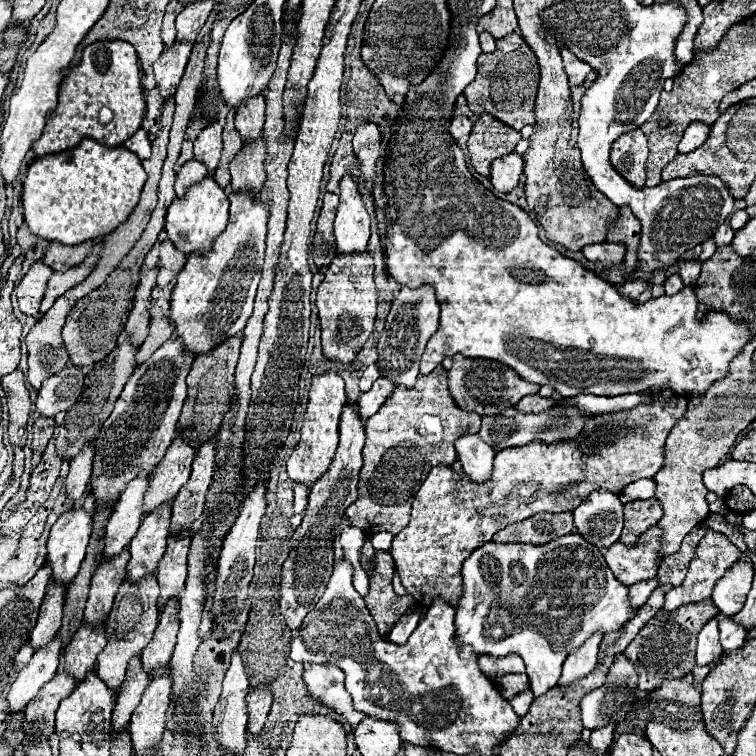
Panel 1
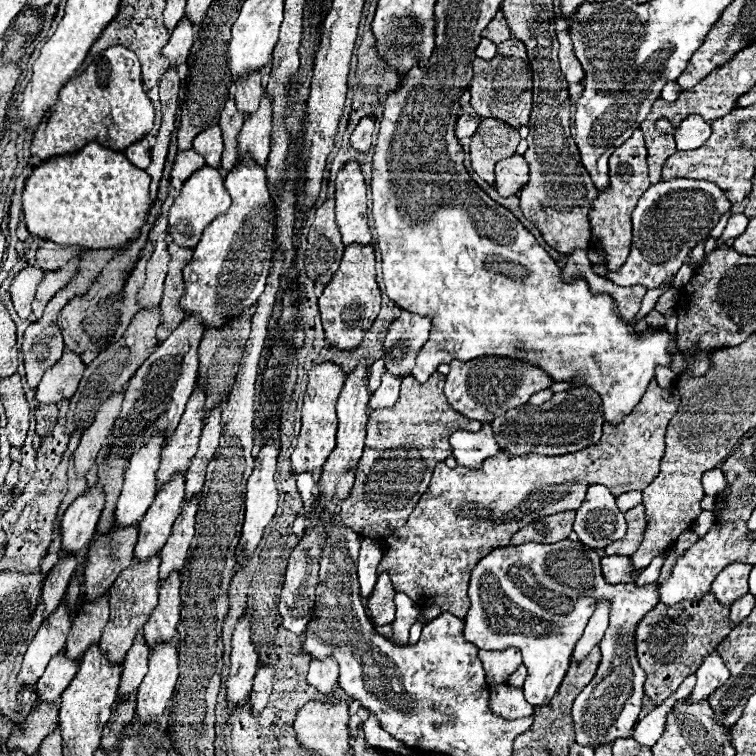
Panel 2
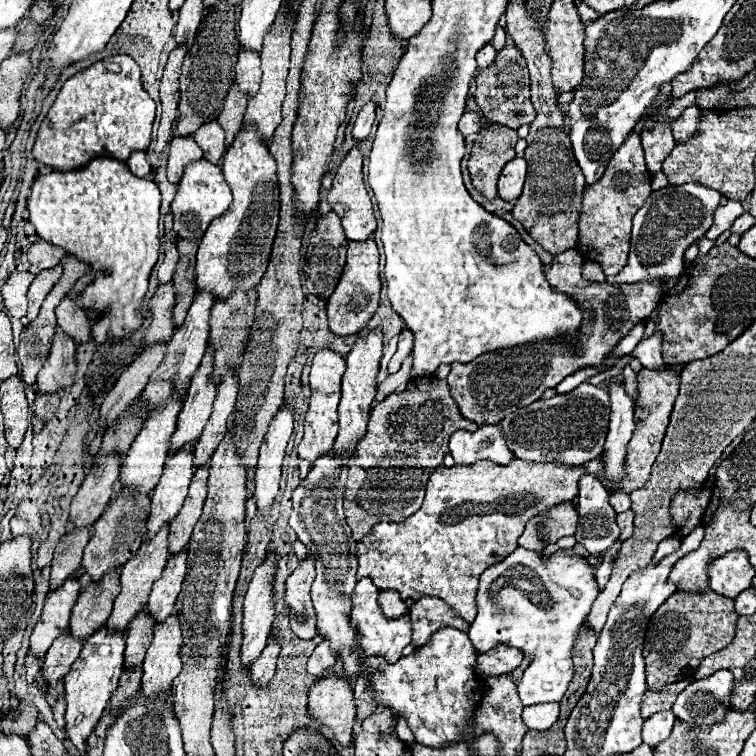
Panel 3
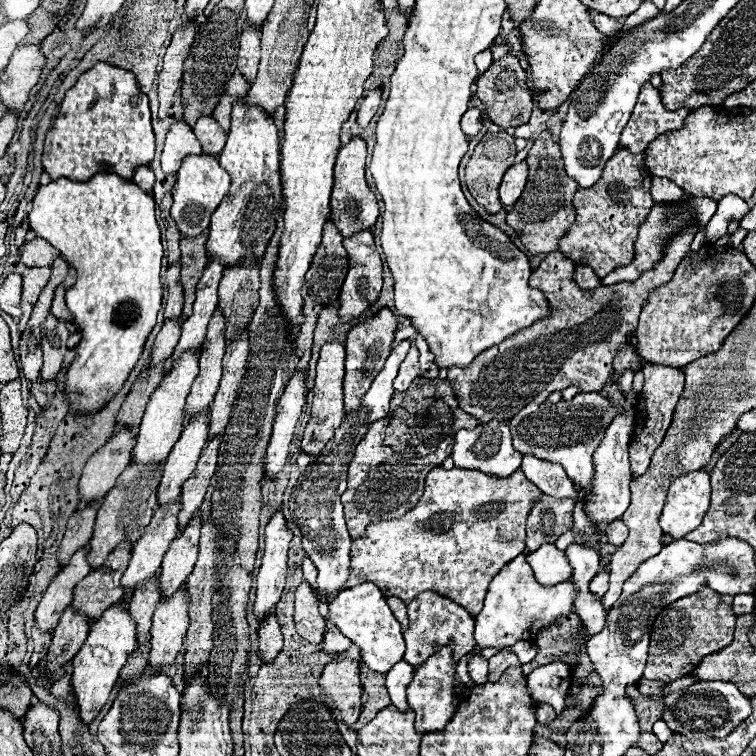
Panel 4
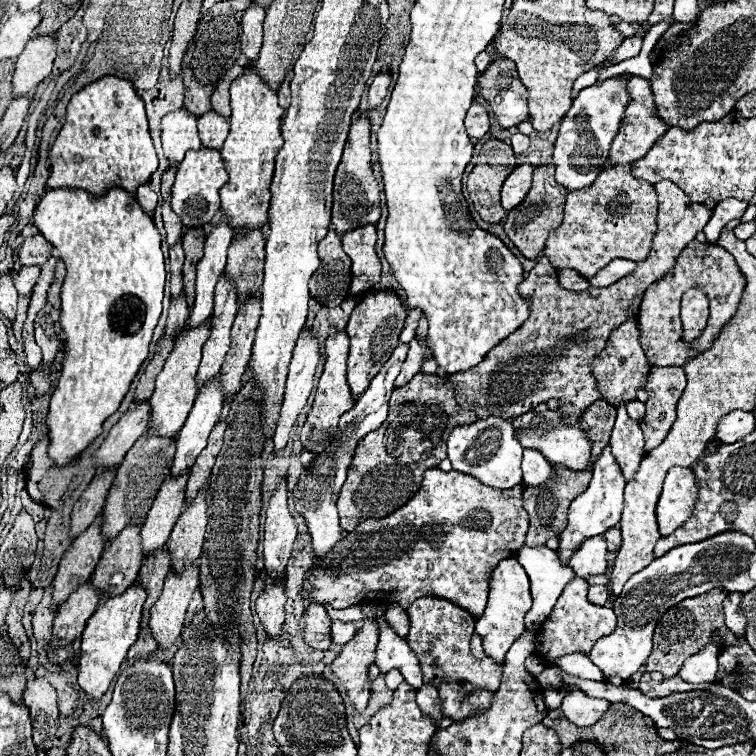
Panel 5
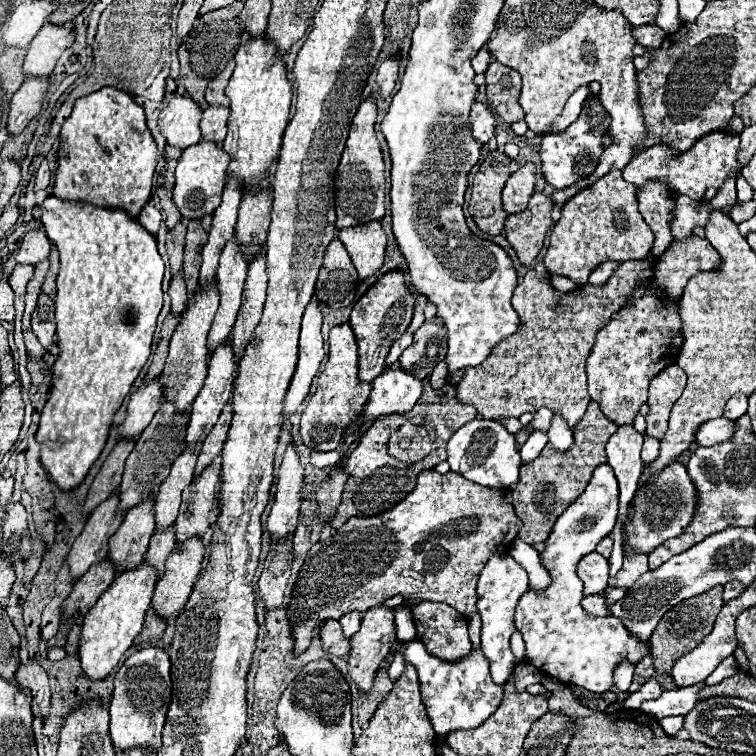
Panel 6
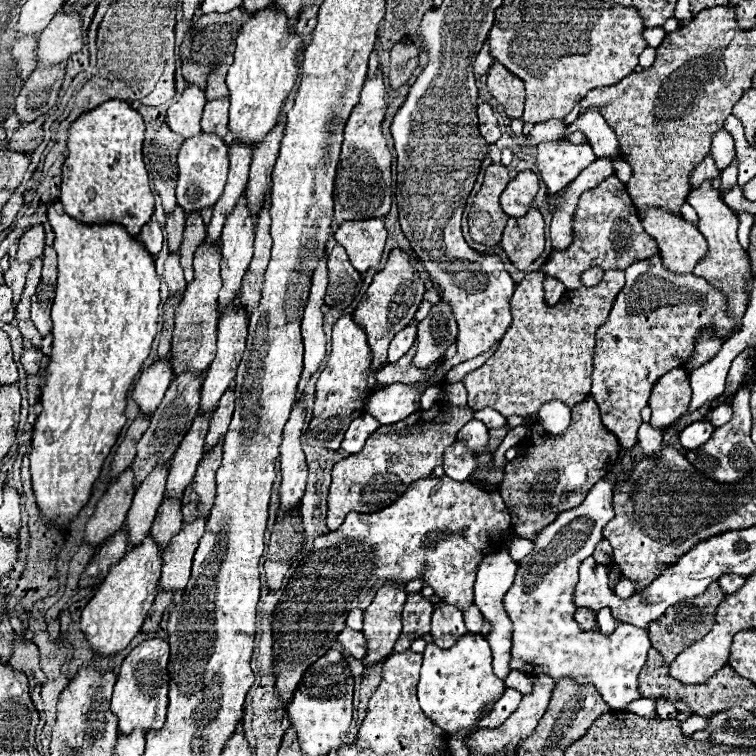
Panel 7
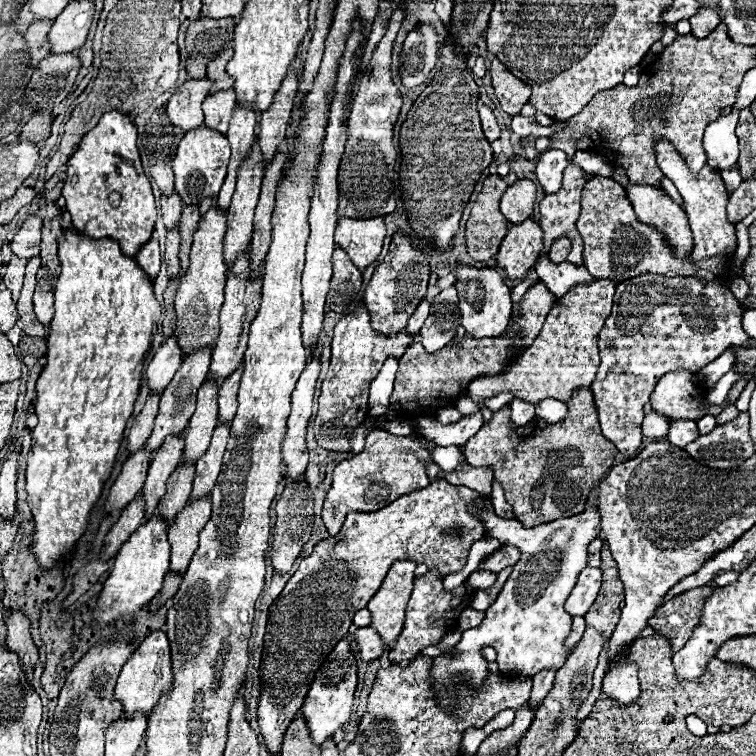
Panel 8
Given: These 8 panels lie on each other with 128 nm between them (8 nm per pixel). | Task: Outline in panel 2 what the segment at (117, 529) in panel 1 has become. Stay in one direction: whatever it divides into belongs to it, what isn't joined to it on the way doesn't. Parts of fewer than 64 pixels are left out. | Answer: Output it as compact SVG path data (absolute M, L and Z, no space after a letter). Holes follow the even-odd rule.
M164 436L152 440L132 454L124 472L124 486L116 506L116 522L120 526L140 524L156 494L156 470L160 464L160 450Z

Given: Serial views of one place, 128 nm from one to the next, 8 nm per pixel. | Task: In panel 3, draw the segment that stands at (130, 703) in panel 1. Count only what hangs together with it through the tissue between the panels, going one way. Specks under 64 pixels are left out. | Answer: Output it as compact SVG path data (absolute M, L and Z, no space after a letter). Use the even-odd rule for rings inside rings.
M146 608L140 610L140 616L136 616L136 620L132 620L132 626L126 632L126 668L142 664L144 654L152 642L152 626L154 620Z

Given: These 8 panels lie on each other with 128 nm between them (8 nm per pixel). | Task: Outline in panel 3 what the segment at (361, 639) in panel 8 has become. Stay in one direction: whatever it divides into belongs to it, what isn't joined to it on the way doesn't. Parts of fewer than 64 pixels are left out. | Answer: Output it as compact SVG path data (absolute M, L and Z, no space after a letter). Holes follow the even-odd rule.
M308 556L286 580L286 604L290 606L290 628L302 640L316 638L316 614L310 600L314 582L314 556Z

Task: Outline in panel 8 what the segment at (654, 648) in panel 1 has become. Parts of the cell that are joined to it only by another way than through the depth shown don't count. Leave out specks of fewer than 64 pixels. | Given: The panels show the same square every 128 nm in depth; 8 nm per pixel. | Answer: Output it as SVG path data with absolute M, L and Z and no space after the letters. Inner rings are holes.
M704 586L704 588L694 588L692 592L674 596L672 600L668 600L668 604L662 604L658 608L656 616L650 618L648 624L656 632L672 638L672 648L674 652L678 652L686 644L692 628L700 622L704 600L712 592L714 592L712 586Z

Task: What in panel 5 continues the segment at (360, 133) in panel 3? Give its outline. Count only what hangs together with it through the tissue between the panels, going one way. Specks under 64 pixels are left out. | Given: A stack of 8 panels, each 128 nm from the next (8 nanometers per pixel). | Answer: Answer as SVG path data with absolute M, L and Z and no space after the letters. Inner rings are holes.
M380 72L372 86L370 86L370 94L368 94L368 104L370 108L376 108L382 104L382 100L386 98L386 92L388 92L388 86L390 86L390 72Z

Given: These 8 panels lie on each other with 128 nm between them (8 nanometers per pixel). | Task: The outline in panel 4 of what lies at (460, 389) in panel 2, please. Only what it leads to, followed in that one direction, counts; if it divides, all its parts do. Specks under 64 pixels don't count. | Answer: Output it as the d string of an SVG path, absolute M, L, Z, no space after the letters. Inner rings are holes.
M696 222L676 232L664 246L656 268L650 268L632 284L612 284L594 290L582 290L572 280L572 262L562 252L550 252L532 272L528 286L540 288L552 308L552 316L536 320L536 324L508 336L500 344L488 348L468 368L450 368L448 380L454 388L458 404L470 416L506 422L520 408L544 402L552 392L578 386L578 392L600 392L612 374L612 360L618 346L636 330L640 310L650 290L668 284L684 254L690 250L694 234L700 230Z

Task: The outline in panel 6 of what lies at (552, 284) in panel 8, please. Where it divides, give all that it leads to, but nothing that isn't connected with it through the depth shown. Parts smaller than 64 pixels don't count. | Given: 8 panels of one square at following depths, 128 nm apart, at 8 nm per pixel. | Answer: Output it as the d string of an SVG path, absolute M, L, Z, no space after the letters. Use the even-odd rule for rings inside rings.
M604 262L604 264L600 264L598 268L592 270L592 274L590 274L590 284L594 284L594 286L606 284L608 278L612 276L612 272L614 272L616 268L618 268L618 262Z

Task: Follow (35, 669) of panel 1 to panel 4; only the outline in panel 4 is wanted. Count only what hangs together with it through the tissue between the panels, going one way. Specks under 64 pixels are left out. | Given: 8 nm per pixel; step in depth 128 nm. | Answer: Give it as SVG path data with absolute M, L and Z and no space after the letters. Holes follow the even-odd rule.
M88 544L80 552L72 554L70 562L52 578L44 598L36 608L36 622L40 630L52 630L58 624L62 610L72 604L76 584L92 570L88 564Z

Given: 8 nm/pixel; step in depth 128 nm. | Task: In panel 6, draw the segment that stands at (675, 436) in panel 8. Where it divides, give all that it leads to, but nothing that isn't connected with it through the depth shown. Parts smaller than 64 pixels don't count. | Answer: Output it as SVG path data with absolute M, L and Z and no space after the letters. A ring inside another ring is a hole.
M726 418L708 420L708 422L700 424L700 428L696 428L694 434L696 434L698 446L714 446L714 444L720 444L720 442L726 442L732 438L734 422L726 420Z

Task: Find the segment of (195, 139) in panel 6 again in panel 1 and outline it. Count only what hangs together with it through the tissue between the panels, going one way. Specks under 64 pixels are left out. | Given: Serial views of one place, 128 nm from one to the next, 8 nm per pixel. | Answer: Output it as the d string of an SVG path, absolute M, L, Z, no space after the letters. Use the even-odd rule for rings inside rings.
M188 160L188 164L180 166L180 170L178 170L178 174L176 174L176 182L174 182L176 194L178 194L178 196L184 196L184 192L186 192L188 186L204 180L206 176L208 176L208 170L206 170L206 166L204 166L202 162L198 162L198 160Z

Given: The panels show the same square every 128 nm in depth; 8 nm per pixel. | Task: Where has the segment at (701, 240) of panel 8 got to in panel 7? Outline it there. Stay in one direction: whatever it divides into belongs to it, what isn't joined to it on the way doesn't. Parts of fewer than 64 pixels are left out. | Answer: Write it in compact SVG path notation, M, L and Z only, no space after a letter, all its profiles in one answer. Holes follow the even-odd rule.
M704 180L704 184L700 184L696 190L692 190L690 196L686 198L686 202L696 210L696 214L698 214L698 230L708 242L708 252L706 252L704 260L700 264L696 264L694 276L704 278L714 288L718 288L724 294L726 302L728 302L728 314L736 322L742 322L742 316L744 316L744 310L746 310L746 302L748 302L748 292L744 290L744 286L746 286L744 278L752 276L752 264L750 264L746 252L742 250L742 246L738 244L738 238L736 238L738 218L724 204L720 190L712 188L712 180Z

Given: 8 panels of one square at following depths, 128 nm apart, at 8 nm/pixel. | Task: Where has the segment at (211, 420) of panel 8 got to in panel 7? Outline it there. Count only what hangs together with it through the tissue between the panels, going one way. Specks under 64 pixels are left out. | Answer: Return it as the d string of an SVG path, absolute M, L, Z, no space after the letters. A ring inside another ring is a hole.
M198 412L196 420L192 422L192 428L188 430L188 436L184 436L180 448L176 450L176 456L172 458L172 468L168 474L166 484L166 498L178 498L182 496L184 488L190 484L198 462L204 456L204 436L208 432L210 424L208 412Z

